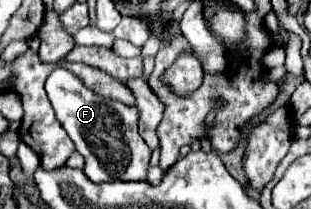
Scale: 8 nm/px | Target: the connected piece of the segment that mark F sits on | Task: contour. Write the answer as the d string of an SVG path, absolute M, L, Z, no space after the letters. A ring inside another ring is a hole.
M57 67L47 79L47 95L49 101L57 113L57 119L69 133L71 141L75 143L77 151L85 157L85 167L83 173L93 181L93 183L103 183L103 181L145 181L147 177L147 167L151 159L151 149L139 135L139 109L137 107L127 107L119 101L101 97L99 93L91 91L89 87L83 85L83 81L63 69ZM121 147L125 147L125 157L121 157ZM127 149L129 149L129 163L127 163Z

